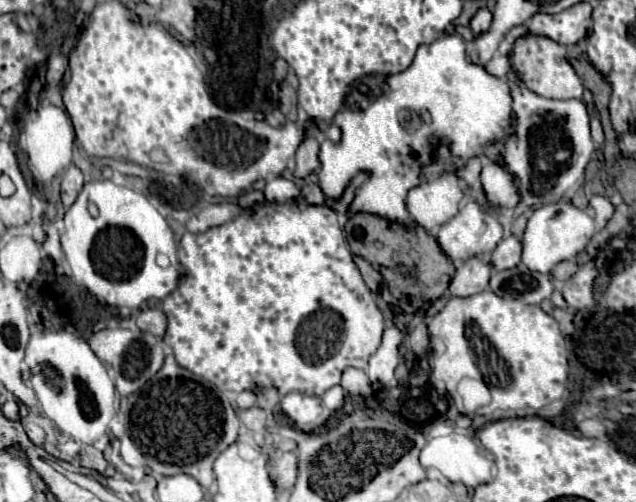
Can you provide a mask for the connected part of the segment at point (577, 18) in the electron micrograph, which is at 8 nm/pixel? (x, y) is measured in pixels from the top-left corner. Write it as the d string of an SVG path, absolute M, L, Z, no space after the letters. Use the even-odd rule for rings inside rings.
M576 3L570 9L556 15L546 15L546 13L534 15L528 31L532 35L546 35L566 47L572 47L586 37L590 19L592 19L592 5Z

